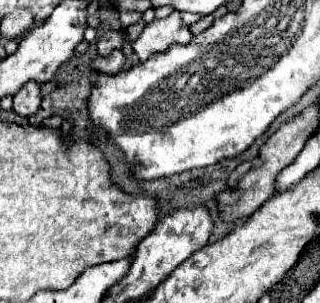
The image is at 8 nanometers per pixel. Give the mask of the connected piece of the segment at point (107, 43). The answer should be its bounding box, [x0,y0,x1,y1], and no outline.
[96,30,122,58]

